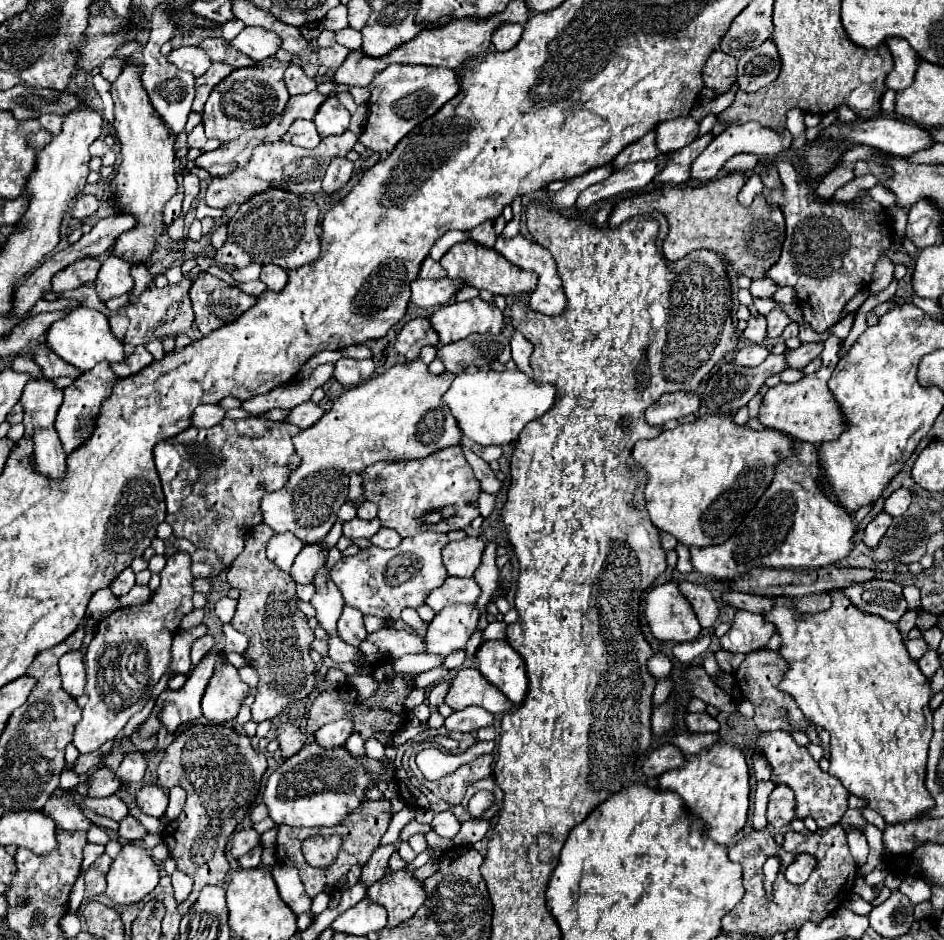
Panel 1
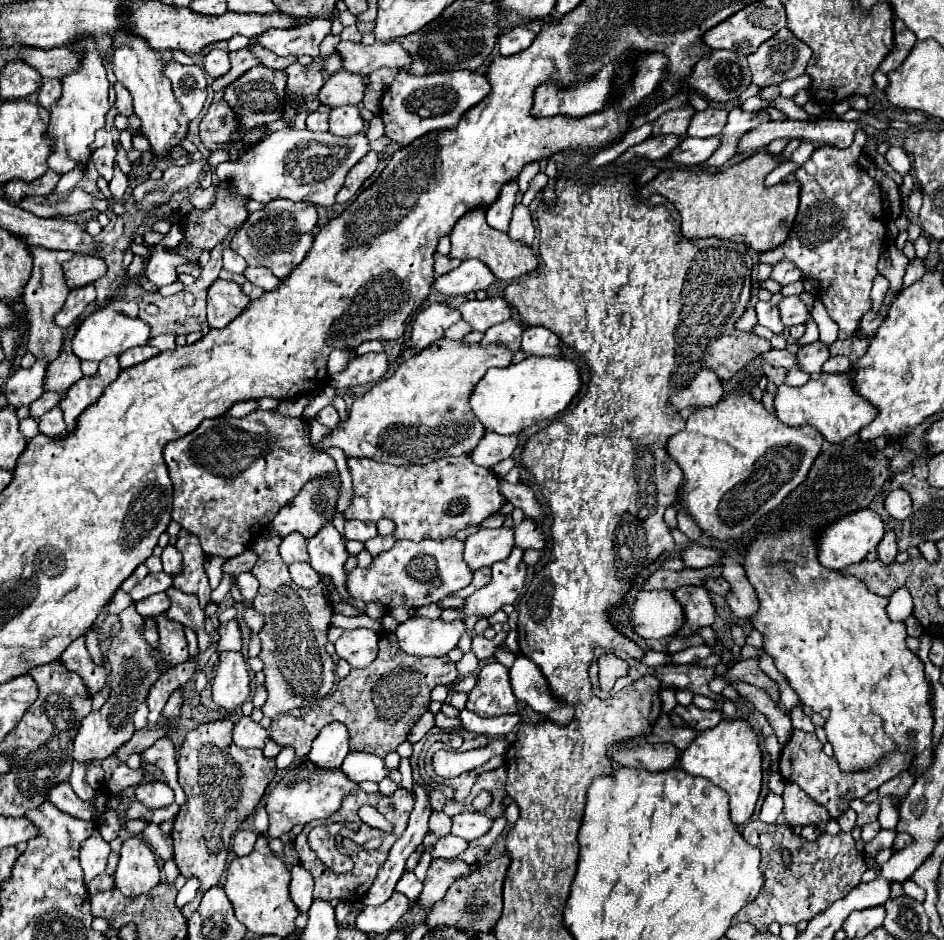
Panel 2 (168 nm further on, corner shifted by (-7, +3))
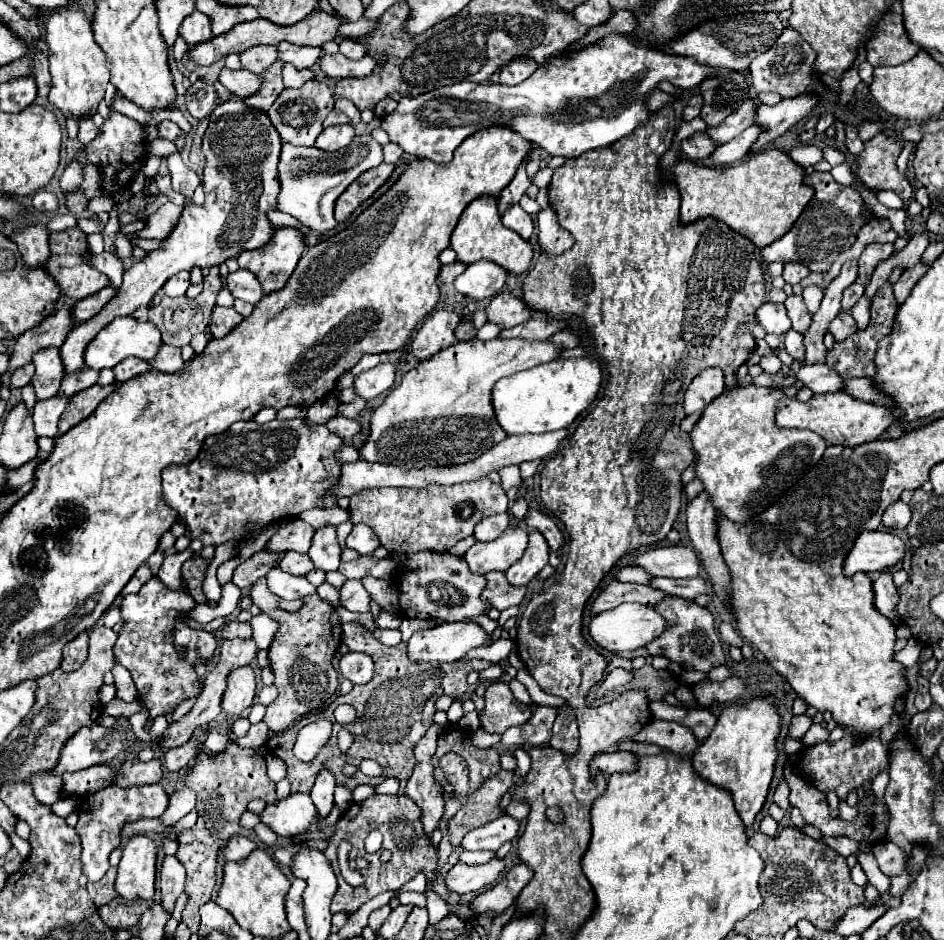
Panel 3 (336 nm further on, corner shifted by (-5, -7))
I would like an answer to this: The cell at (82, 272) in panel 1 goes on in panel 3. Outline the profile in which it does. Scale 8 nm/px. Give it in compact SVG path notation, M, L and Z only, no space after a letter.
M73 227L73 229L67 229L67 231L61 231L61 233L53 233L51 239L51 257L47 259L45 263L45 271L59 283L61 291L65 297L69 299L85 299L89 295L95 295L97 291L101 291L103 287L109 285L109 279L107 275L103 275L101 271L97 271L91 263L89 263L89 249L87 249L87 235Z

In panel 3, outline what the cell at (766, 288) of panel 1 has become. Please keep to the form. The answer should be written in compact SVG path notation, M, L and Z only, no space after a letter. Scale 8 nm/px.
M795 261L787 263L787 265L785 265L785 271L783 271L783 279L785 279L787 283L791 283L791 285L799 283L799 281L805 279L807 275L809 275L809 269L807 269L803 263L795 263Z

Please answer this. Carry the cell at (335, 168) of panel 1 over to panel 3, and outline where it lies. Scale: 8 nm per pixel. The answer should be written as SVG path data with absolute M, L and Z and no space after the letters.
M381 163L379 167L359 175L359 179L355 179L355 183L351 183L351 187L347 187L347 191L343 191L343 195L339 195L335 201L335 219L343 223L365 199L369 199L383 183L387 183L393 169L395 165Z

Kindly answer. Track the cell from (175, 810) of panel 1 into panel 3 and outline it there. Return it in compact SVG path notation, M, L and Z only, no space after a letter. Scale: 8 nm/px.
M191 739L191 741L187 741L185 745L175 747L175 749L169 749L169 751L165 753L165 767L167 767L169 771L181 771L183 767L187 767L187 763L189 763L197 753L205 753L205 755L209 755L209 757L215 757L215 755L217 755L217 753L205 749L203 743L195 743L195 741Z

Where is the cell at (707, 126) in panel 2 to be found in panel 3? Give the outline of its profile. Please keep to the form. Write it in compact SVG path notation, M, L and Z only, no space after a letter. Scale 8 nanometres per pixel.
M747 99L733 115L729 115L723 123L723 127L707 127L707 133L719 141L719 143L727 143L731 139L735 139L739 133L743 133L747 127L751 127L755 123L755 113L757 113L757 103Z

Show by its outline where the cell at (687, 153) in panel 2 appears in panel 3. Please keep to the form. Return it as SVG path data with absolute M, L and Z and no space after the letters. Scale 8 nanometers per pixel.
M753 125L747 131L743 131L739 137L735 137L733 141L717 147L715 155L711 155L713 165L731 165L735 161L741 161L745 155L749 155L749 151L755 145L759 133L761 133L761 129Z

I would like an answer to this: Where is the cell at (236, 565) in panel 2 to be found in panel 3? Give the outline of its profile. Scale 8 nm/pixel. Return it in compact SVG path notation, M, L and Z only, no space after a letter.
M261 549L251 559L247 559L243 565L237 567L237 571L233 575L233 583L241 589L249 589L257 579L265 577L273 567L277 567L279 561L283 559L283 555L285 555L285 551Z

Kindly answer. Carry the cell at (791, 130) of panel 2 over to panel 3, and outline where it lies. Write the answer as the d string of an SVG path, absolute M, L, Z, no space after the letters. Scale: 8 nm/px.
M846 163L834 166L830 173L839 184L844 186L852 186L853 177L850 167Z

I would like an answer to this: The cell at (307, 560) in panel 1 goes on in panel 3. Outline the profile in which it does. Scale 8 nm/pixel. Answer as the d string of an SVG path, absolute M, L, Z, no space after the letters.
M275 567L275 571L271 571L265 579L267 579L269 591L287 601L315 593L315 587L311 587L307 579L295 579L293 575L287 575L285 571L281 571L279 567Z

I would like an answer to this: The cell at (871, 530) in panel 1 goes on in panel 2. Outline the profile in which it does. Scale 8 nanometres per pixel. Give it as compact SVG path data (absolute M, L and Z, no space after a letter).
M889 529L883 535L881 543L877 545L877 555L879 555L879 559L883 563L893 563L895 555L897 555L897 537L895 537L895 531L893 529Z

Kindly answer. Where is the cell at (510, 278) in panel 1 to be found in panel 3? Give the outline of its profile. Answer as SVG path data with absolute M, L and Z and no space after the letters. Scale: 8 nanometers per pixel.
M489 195L473 199L469 203L469 207L463 211L463 215L451 235L451 249L457 253L457 259L467 265L471 265L479 259L487 259L501 267L507 267L507 271L511 275L523 275L529 269L529 263L533 257L531 243L501 223L497 199L489 197Z

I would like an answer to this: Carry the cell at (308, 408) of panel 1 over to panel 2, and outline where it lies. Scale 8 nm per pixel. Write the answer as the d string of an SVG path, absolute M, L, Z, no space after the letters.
M327 405L327 407L323 407L319 413L317 413L317 417L315 417L321 425L325 425L325 427L329 427L329 429L333 429L333 427L337 427L339 425L339 413L337 413L337 409L333 407L333 405Z

